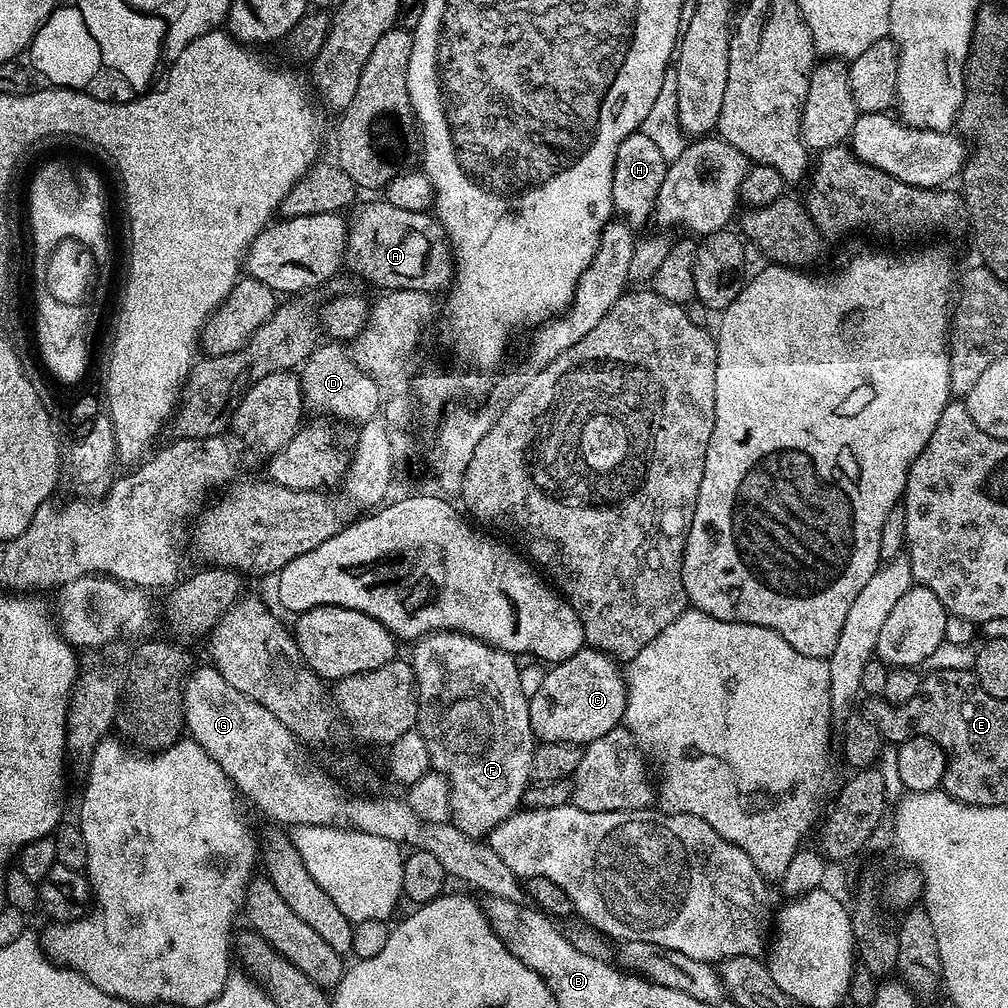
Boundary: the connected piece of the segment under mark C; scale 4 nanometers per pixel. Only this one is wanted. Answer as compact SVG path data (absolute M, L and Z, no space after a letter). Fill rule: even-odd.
M587 646L570 658L553 663L544 673L542 686L528 697L530 716L540 736L582 740L585 744L621 727L627 705L628 685L621 665L605 652Z

